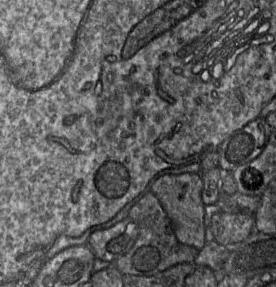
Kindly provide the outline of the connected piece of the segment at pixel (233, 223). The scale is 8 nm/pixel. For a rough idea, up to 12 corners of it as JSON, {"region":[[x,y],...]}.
{"region":[[219,211],[210,227],[231,247],[255,231],[253,214]]}

